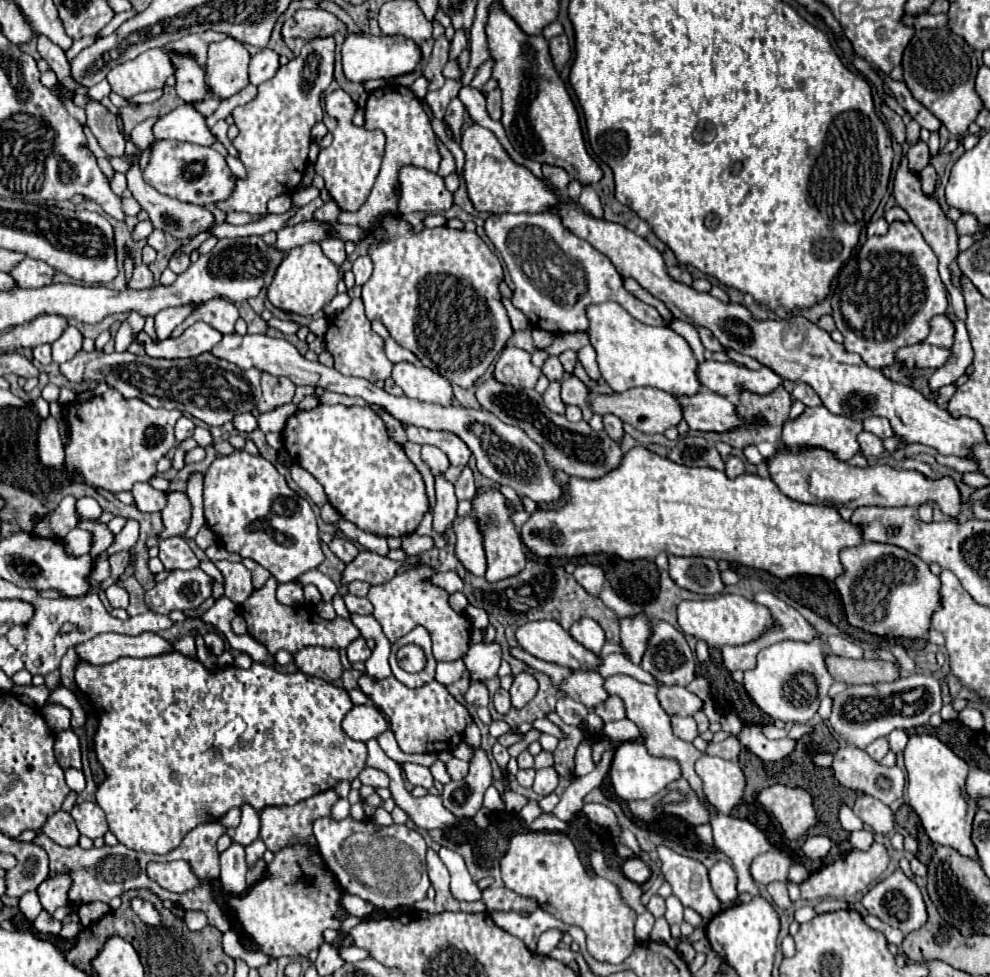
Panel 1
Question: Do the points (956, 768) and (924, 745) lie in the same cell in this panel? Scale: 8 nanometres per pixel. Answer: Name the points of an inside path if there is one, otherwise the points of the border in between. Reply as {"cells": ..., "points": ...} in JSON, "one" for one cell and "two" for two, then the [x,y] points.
{"cells":"one","points":[[936,757]]}

